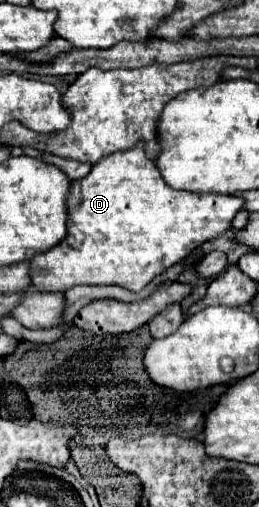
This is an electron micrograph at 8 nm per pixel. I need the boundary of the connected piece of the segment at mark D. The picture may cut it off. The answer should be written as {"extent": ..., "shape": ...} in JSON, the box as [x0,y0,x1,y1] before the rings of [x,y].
{"extent":[29,144,243,292],"shape":[[[141,144],[137,148],[129,148],[125,152],[113,152],[99,160],[91,168],[91,172],[83,180],[73,180],[73,188],[69,188],[69,228],[65,240],[51,248],[49,252],[41,252],[41,256],[33,256],[29,262],[33,264],[31,284],[39,292],[65,292],[75,284],[89,286],[121,286],[131,292],[139,292],[163,270],[179,264],[187,254],[199,248],[203,242],[217,238],[227,228],[231,228],[231,220],[241,210],[243,200],[225,194],[197,194],[197,192],[181,192],[173,190],[161,178],[153,160],[147,158]]]}

